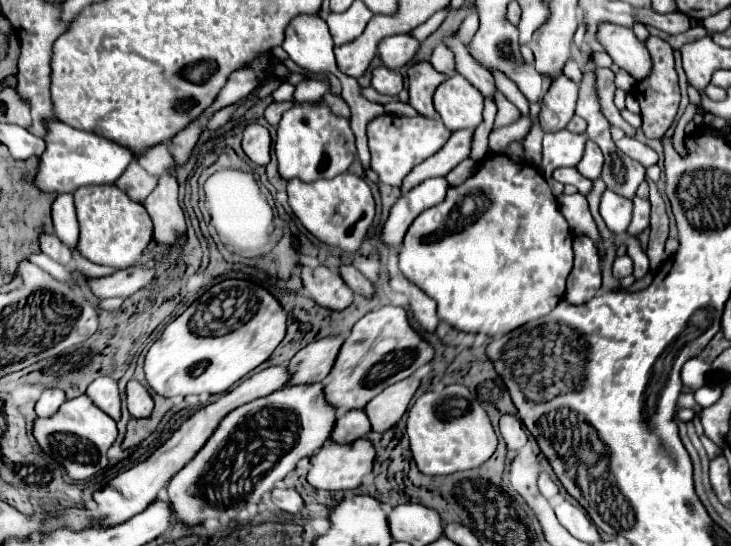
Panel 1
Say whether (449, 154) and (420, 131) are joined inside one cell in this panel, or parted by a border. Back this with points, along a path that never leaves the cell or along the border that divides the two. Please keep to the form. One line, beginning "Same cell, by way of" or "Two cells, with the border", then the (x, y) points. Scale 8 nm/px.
Two cells, with the border (400, 187), (407, 174), (415, 166), (422, 164), (427, 158), (433, 157), (445, 146), (452, 133)

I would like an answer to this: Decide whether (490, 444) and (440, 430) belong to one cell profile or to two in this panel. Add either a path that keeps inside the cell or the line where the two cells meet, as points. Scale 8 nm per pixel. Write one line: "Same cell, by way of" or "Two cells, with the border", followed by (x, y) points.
Same cell, by way of (465, 441)

